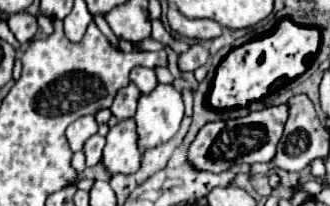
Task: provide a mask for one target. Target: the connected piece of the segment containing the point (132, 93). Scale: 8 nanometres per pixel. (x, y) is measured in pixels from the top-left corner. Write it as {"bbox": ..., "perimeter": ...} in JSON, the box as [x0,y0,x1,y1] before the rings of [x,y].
{"bbox":[112,84,140,120],"perimeter":[[[130,84],[126,88],[122,88],[122,92],[118,92],[114,104],[112,104],[112,114],[118,118],[118,120],[126,120],[126,118],[132,118],[136,114],[136,106],[138,106],[138,98],[140,98],[140,90]]]}

